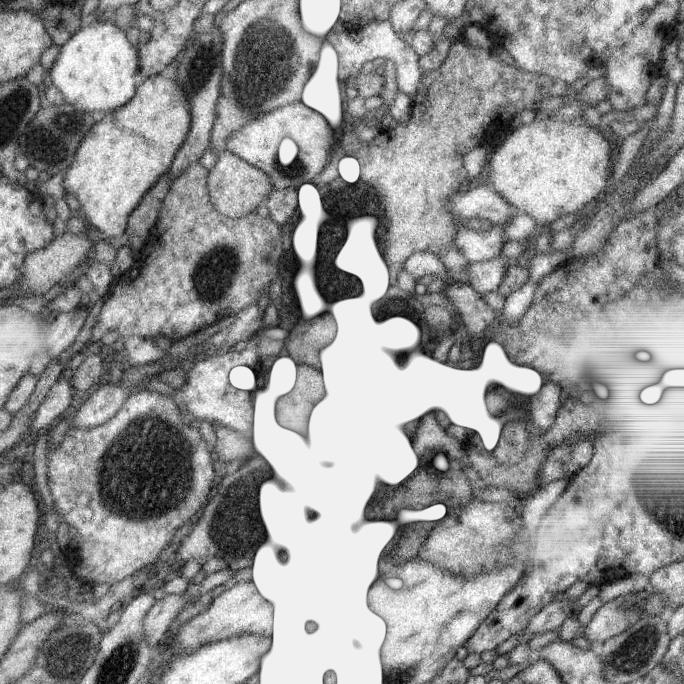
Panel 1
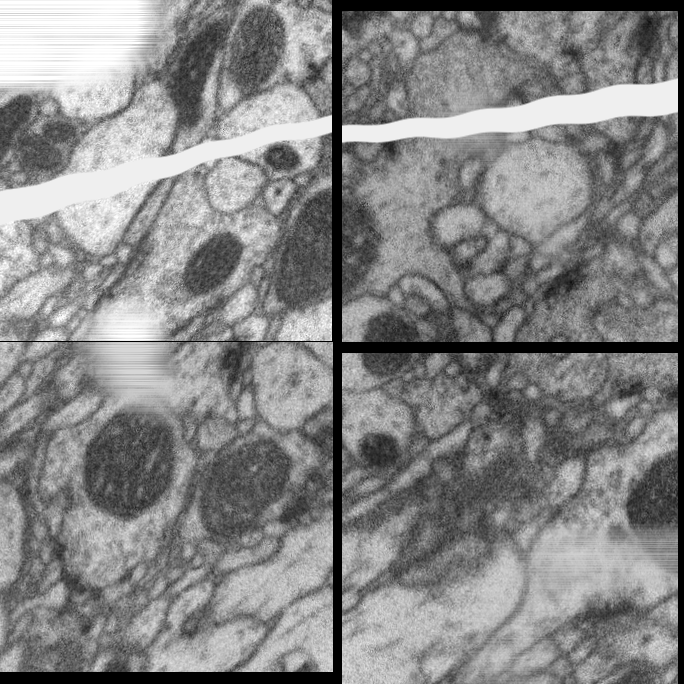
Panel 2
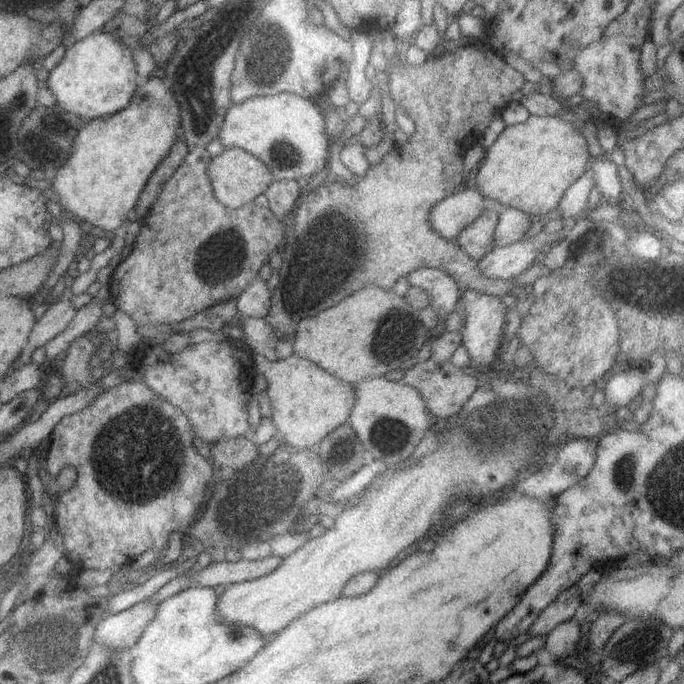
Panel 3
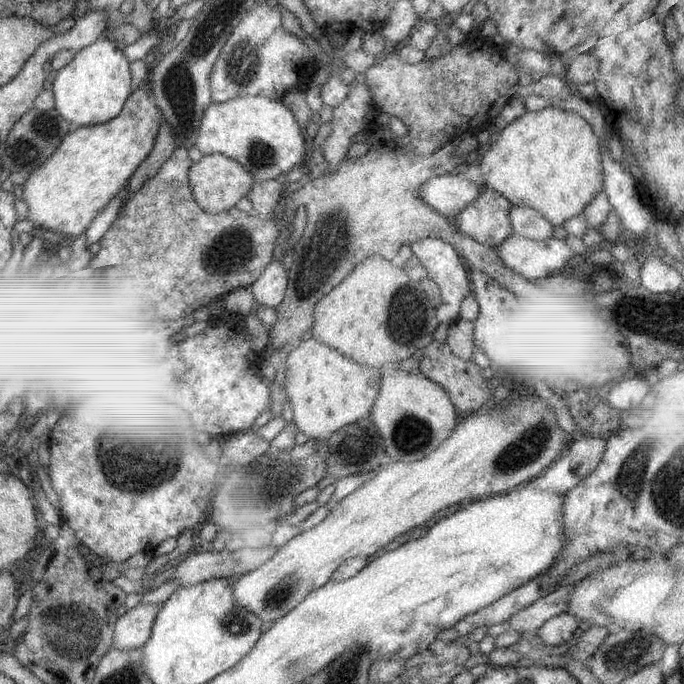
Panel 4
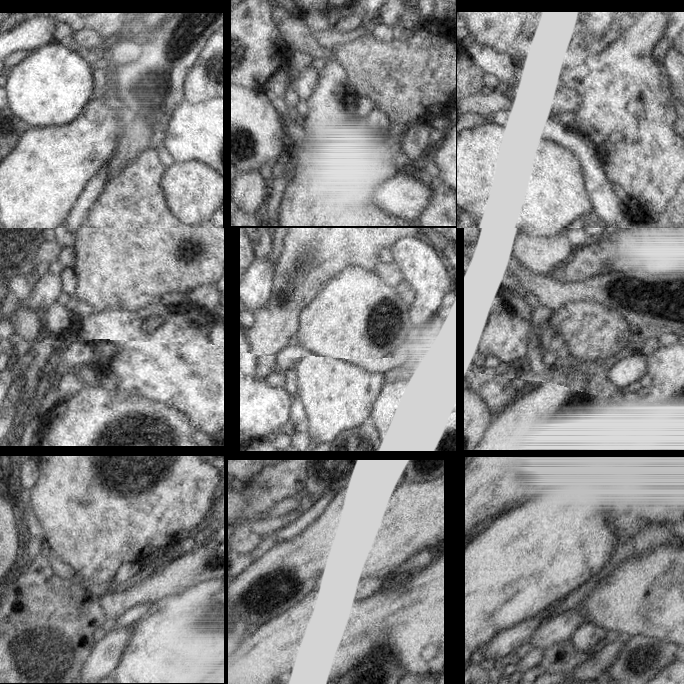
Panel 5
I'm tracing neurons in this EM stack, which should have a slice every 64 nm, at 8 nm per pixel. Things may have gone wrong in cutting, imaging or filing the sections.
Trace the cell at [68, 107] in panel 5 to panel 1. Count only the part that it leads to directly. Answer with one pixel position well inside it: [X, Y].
[96, 70]

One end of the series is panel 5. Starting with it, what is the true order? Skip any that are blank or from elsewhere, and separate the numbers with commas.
5, 4, 3, 2, 1

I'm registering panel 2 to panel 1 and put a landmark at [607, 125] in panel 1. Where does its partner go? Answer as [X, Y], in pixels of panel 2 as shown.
[598, 146]

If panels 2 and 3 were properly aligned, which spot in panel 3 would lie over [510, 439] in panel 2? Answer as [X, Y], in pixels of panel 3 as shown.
[517, 421]

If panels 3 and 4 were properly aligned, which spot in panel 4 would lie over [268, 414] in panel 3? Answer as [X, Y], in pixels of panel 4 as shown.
[280, 404]

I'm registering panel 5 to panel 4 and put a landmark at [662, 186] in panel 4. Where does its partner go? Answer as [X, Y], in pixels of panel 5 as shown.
[654, 203]

